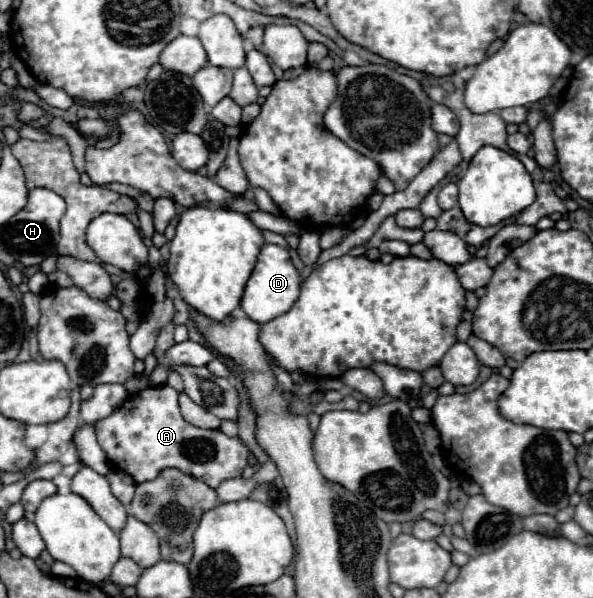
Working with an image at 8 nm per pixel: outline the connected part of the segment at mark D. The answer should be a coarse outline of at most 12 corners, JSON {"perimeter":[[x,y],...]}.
{"perimeter":[[265,244],[241,308],[265,324],[287,312],[301,278],[283,246]]}

